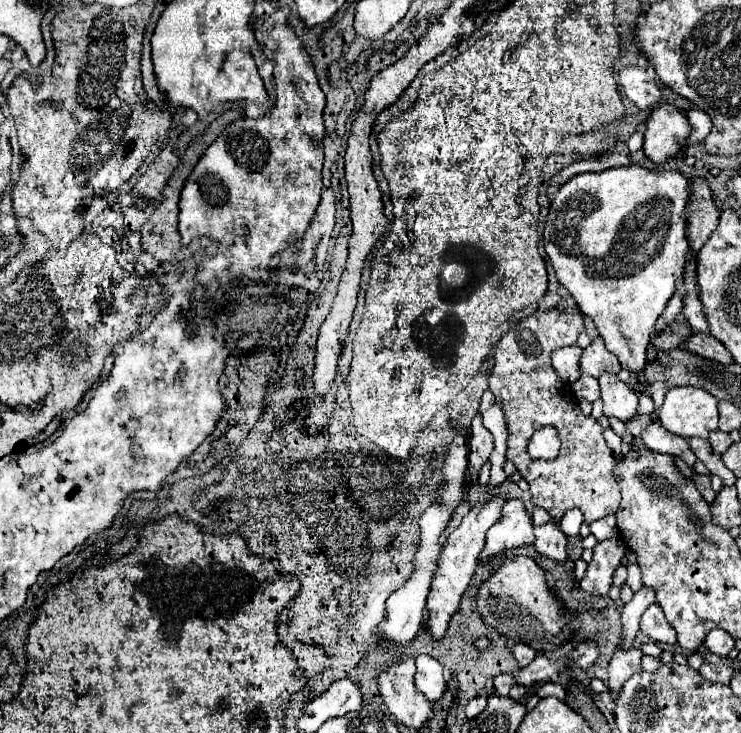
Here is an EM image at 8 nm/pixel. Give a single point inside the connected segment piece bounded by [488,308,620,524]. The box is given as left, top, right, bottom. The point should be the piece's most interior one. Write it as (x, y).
(525, 386)

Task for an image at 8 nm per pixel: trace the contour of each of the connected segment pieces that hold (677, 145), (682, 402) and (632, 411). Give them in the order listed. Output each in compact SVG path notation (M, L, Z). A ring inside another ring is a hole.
M660 104L652 110L644 132L644 154L654 164L666 164L676 158L686 146L692 126L688 118L670 104Z
M678 386L670 388L664 396L664 404L658 410L658 420L662 426L682 438L708 438L710 432L718 430L718 400L710 394L704 392L704 388L694 388L694 386Z
M616 374L600 376L600 390L604 402L604 416L616 418L620 422L628 422L638 412L638 394L630 390L628 384L616 378Z

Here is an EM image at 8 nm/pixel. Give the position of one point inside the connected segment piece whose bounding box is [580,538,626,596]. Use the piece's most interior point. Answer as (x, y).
(608, 554)

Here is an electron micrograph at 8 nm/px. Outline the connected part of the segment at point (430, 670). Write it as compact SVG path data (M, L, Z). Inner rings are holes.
M420 654L416 658L416 668L418 668L416 686L426 694L428 700L432 700L432 702L440 700L448 688L442 664L428 654Z

